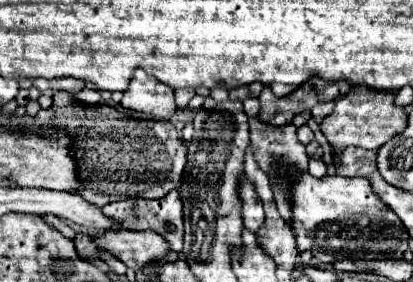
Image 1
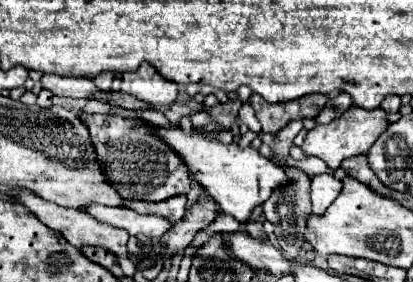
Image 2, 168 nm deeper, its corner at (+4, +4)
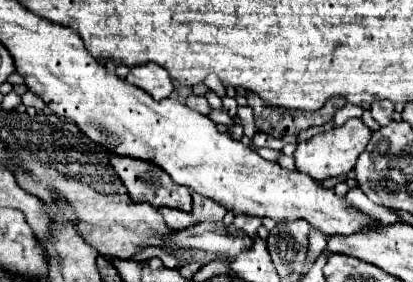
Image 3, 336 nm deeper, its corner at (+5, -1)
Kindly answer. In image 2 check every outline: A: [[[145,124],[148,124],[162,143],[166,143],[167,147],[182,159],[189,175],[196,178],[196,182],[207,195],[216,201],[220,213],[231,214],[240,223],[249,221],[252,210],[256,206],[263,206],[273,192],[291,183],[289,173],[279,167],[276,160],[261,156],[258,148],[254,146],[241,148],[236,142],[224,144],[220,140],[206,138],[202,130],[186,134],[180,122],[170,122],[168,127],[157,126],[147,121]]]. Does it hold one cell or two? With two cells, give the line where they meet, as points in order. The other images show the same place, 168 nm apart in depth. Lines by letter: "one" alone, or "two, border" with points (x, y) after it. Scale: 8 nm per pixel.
A: one

